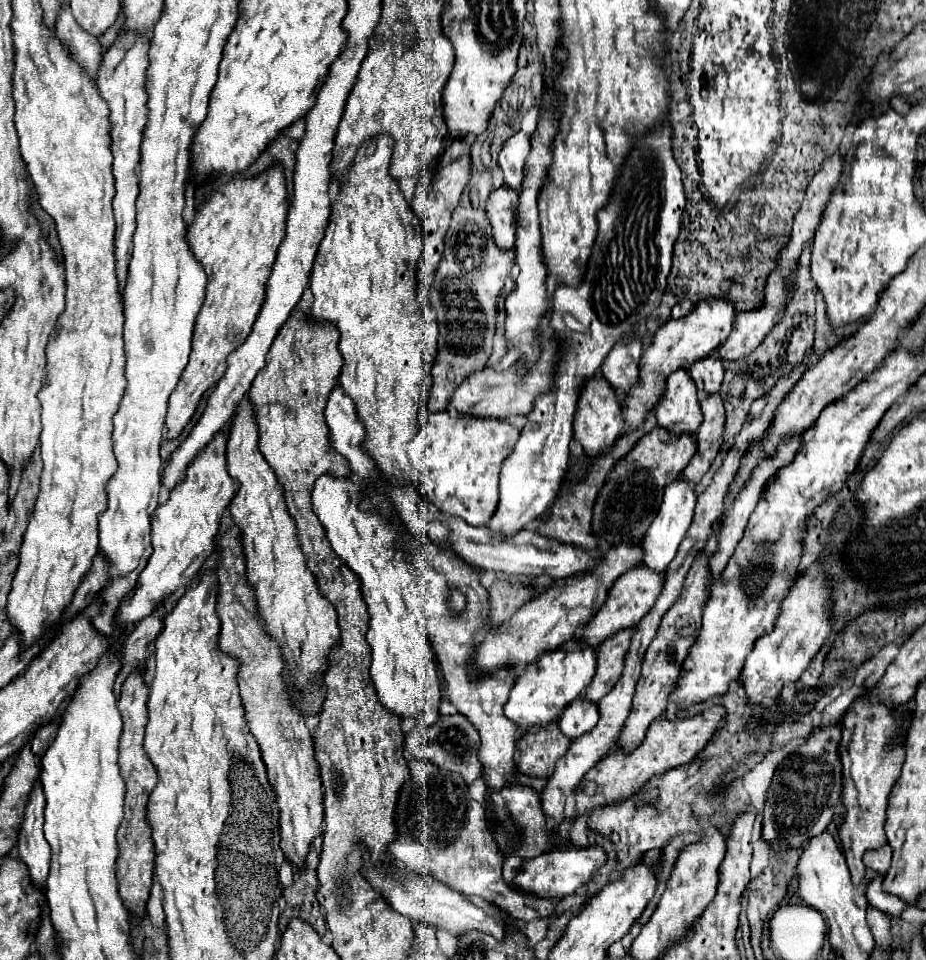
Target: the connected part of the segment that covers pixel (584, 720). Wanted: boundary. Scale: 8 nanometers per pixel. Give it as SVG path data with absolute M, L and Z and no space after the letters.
M577 699L573 701L573 705L565 707L565 713L561 713L559 729L567 739L575 741L583 733L589 733L597 725L597 719L599 719L597 705L585 699Z

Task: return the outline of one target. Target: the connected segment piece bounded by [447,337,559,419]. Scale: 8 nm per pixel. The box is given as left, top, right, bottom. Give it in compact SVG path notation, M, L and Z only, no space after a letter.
M541 337L541 357L531 369L519 369L519 365L511 365L507 371L497 373L495 369L485 367L469 375L453 393L447 409L453 409L461 415L475 415L475 417L493 417L493 419L509 419L513 415L527 415L537 395L547 393L553 383L553 367L557 361L559 345L555 339Z

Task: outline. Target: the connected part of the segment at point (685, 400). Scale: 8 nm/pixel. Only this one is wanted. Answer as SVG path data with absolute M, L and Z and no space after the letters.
M685 369L667 377L667 391L655 409L657 425L673 435L695 433L703 421L697 401L697 387Z

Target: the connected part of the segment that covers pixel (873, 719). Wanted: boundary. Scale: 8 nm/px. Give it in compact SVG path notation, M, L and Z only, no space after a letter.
M859 697L851 705L851 709L843 717L843 739L839 745L839 757L843 763L843 805L847 809L845 821L841 825L839 837L843 841L843 851L847 857L847 865L853 877L853 883L859 885L865 875L863 855L867 849L877 849L887 843L885 837L885 809L891 787L895 785L903 757L905 757L905 743L891 747L891 739L899 729L899 723L905 713L891 711L885 705L869 703L867 697Z

